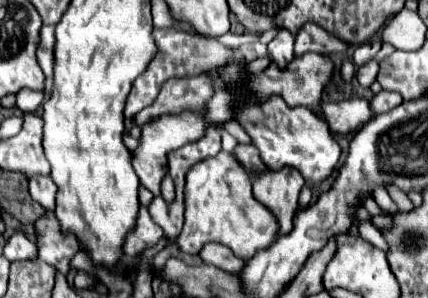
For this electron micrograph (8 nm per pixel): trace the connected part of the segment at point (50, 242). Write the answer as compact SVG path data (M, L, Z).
M47 210L45 218L35 222L37 230L37 248L39 258L47 264L55 266L61 274L67 274L71 268L71 258L79 250L79 242L75 236L65 236L57 224L53 212Z

